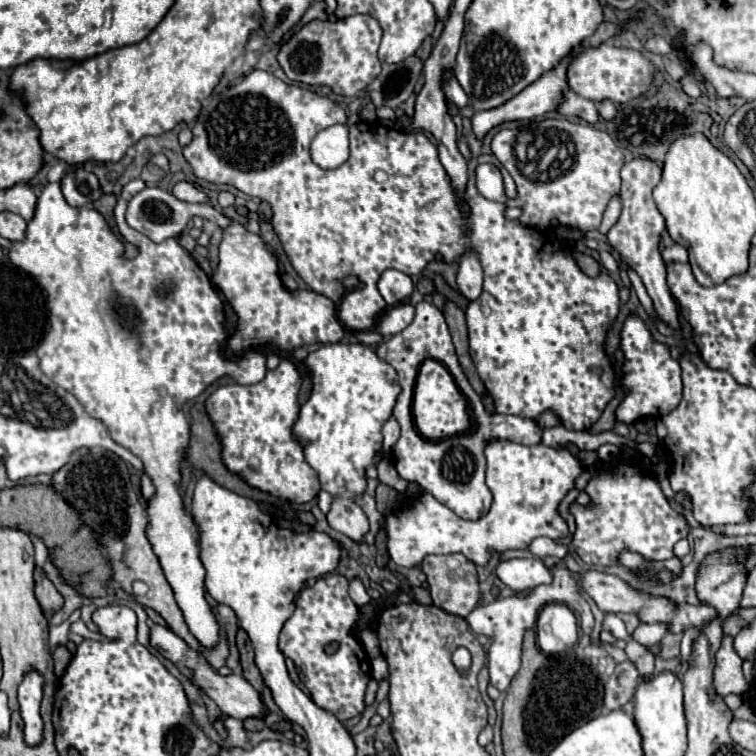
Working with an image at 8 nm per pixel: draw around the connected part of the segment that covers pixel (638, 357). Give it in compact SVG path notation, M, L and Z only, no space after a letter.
M628 315L620 331L620 349L624 353L620 385L626 393L622 403L616 407L616 419L622 423L634 423L642 417L664 417L674 411L682 401L682 377L680 363L672 359L670 347L652 339L644 319Z

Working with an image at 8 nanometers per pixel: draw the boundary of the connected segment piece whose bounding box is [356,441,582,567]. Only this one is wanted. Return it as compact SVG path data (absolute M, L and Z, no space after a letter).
M514 441L490 443L484 449L484 455L488 461L486 485L490 487L494 501L482 519L464 521L446 505L438 503L430 493L424 493L412 505L404 505L402 511L382 517L376 511L374 497L364 493L356 497L356 503L362 505L370 523L366 543L374 543L374 535L384 527L392 561L400 567L418 567L426 555L450 553L462 553L476 565L486 565L492 551L504 553L508 549L524 549L536 537L550 537L554 541L564 539L568 527L558 515L558 503L570 489L574 489L574 479L582 473L580 461L564 447L552 449L542 443L528 447Z

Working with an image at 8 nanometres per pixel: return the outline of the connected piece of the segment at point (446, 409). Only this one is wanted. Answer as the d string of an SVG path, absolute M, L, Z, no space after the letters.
M426 359L420 367L420 377L416 379L416 387L414 387L412 417L418 433L430 441L438 441L438 439L446 439L446 437L454 437L470 431L466 397L458 389L450 371L436 359Z

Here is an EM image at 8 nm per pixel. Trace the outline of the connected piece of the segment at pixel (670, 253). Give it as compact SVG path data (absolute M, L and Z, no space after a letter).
M674 243L672 247L668 247L668 249L664 249L664 251L662 251L662 259L664 259L666 263L668 263L668 261L686 263L686 261L688 261L688 251L686 251L682 245Z

